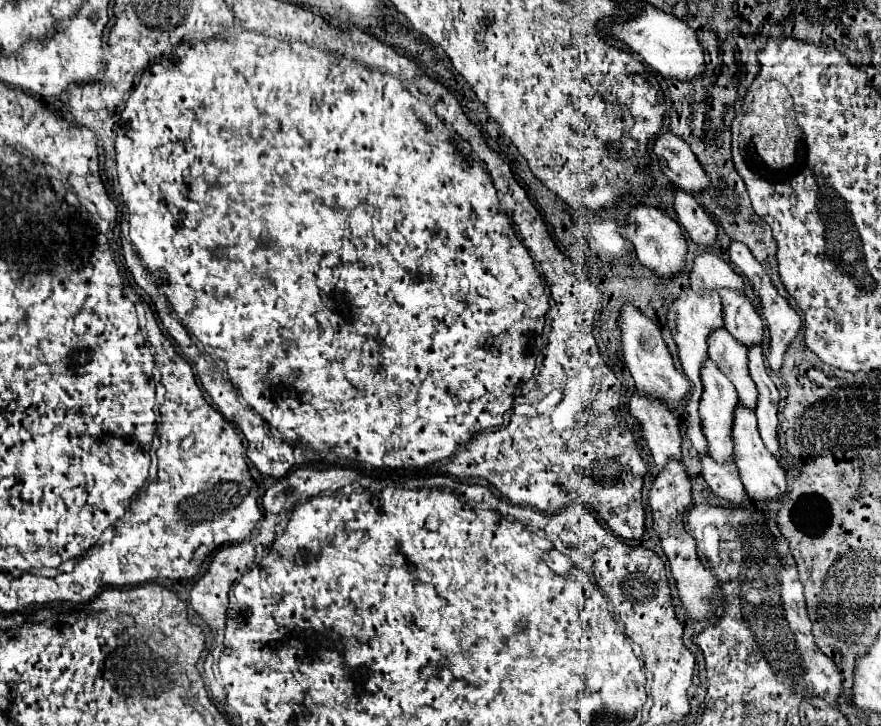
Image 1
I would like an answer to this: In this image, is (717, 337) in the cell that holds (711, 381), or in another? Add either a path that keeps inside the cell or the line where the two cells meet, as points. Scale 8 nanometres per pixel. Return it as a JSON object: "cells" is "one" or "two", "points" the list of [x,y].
{"cells":"two","points":[[708,358],[717,363],[719,370],[722,370],[722,373],[734,384],[738,392],[739,402]]}

